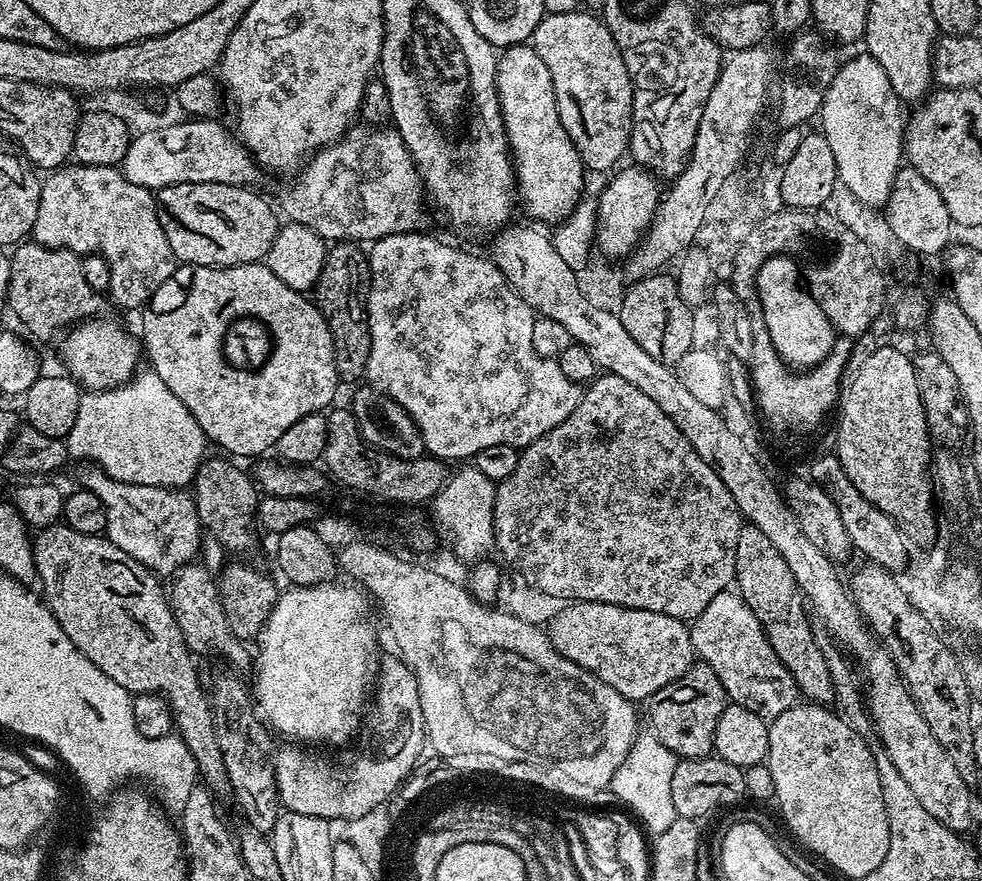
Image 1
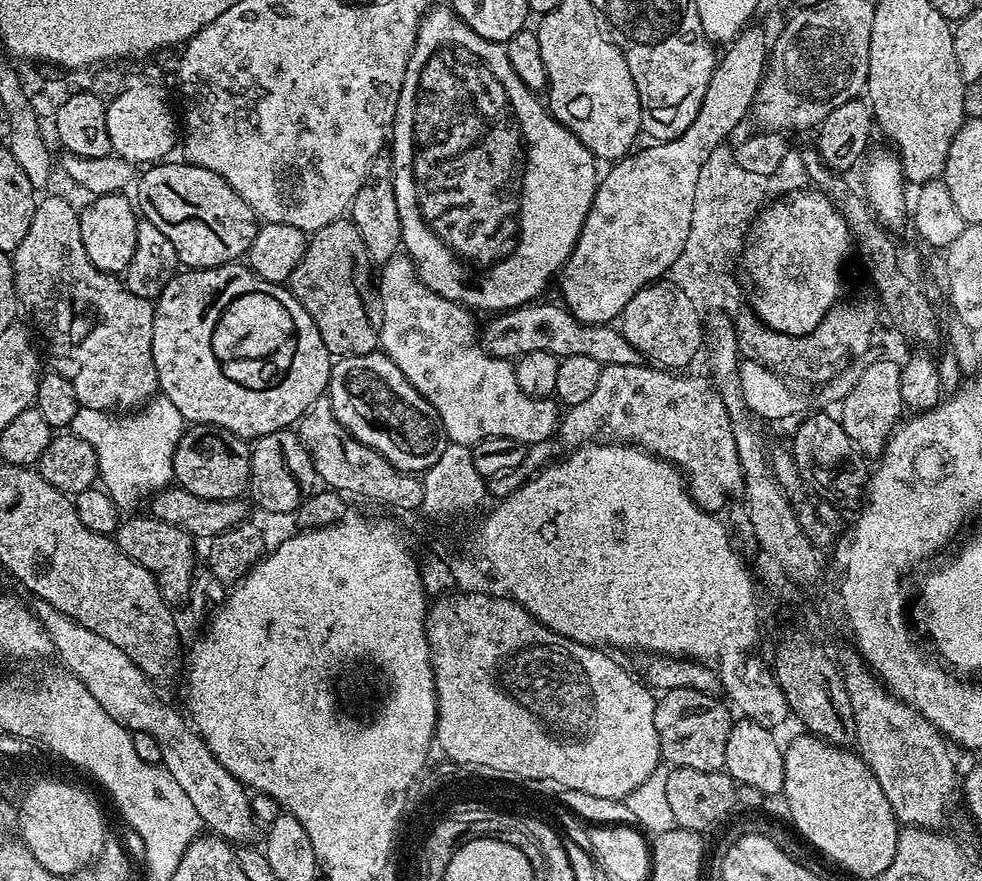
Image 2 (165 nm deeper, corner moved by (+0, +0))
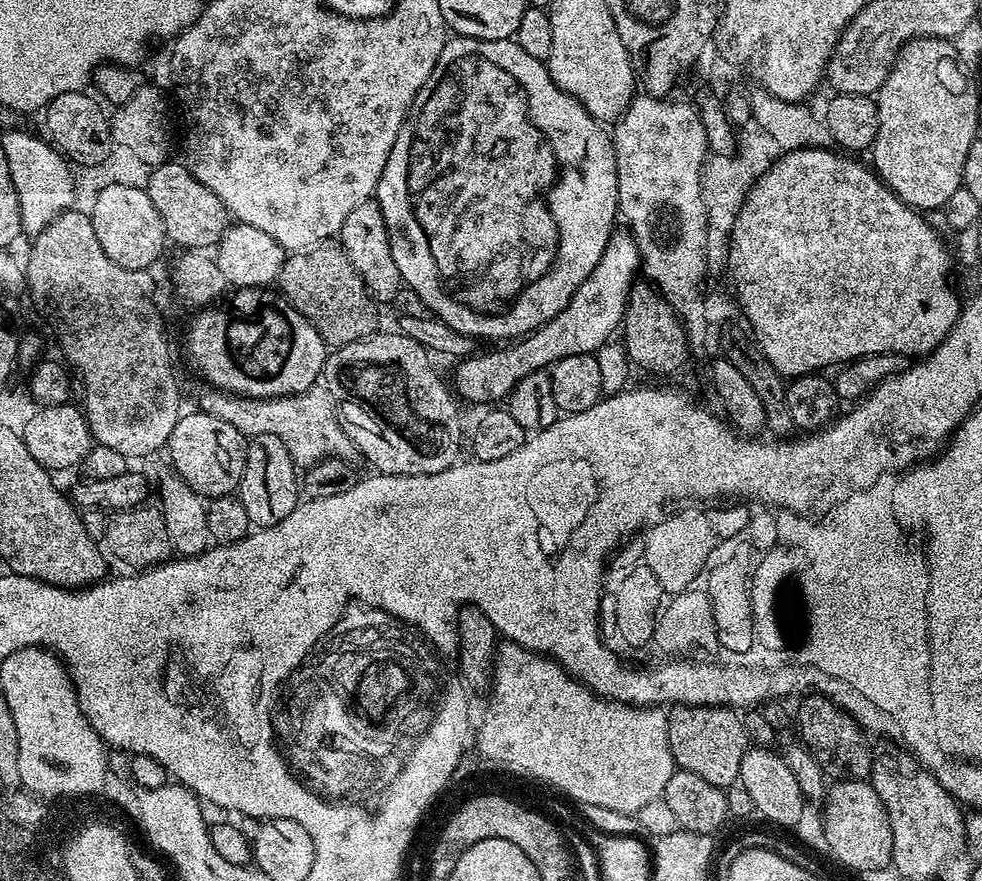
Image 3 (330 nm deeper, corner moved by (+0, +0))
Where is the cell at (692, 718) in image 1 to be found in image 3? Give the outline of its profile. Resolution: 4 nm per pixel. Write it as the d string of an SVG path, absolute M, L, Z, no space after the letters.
M677 704L668 712L668 737L672 757L679 771L698 774L698 778L706 778L706 782L725 790L739 781L742 758L750 747L748 732L739 711L730 707L692 707L688 704Z

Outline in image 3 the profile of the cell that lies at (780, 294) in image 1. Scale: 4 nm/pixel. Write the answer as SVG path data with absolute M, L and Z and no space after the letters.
M802 148L785 151L770 167L755 177L754 183L744 195L742 206L736 215L732 234L728 242L726 272L734 282L734 290L740 291L747 327L752 332L760 353L774 366L774 370L785 378L795 378L828 370L831 364L843 366L859 356L873 356L879 352L890 352L897 356L923 358L934 351L960 317L962 300L956 297L953 282L945 282L946 274L953 274L952 256L944 240L923 220L917 209L908 207L889 190L884 181L866 164L858 164L851 155L841 154L829 148Z

